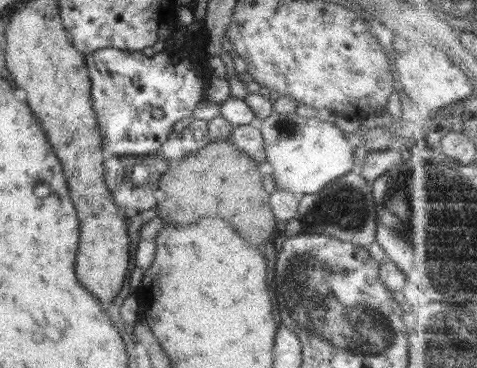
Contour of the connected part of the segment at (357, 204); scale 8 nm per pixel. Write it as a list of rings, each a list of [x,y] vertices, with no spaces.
[[[352,169],[333,182],[329,182],[319,192],[301,196],[298,198],[295,216],[285,224],[287,236],[312,235],[317,232],[320,235],[367,248],[373,242],[376,231],[375,205],[370,186],[371,184],[364,180],[357,169]]]

